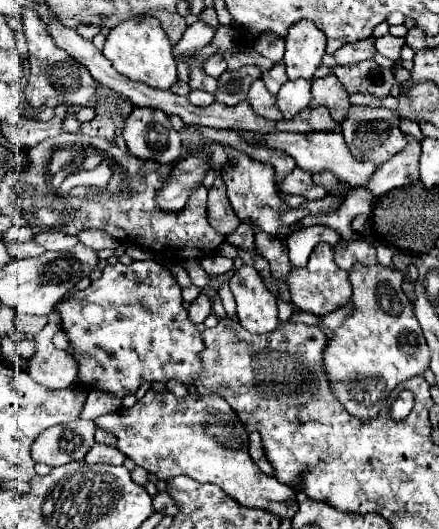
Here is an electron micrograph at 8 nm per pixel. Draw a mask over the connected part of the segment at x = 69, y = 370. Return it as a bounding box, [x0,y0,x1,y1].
[29,310,77,388]

